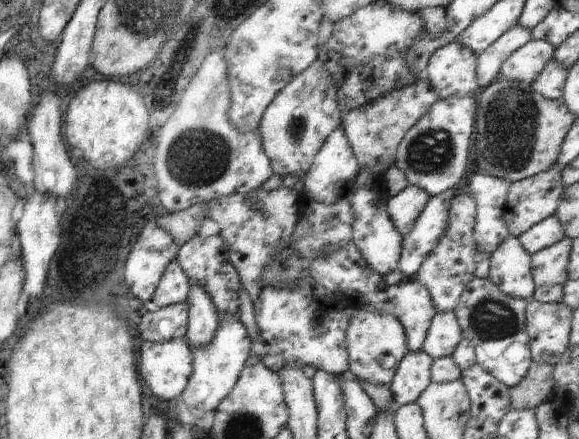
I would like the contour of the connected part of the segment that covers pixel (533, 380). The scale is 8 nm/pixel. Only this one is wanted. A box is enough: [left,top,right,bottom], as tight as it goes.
[510,362,554,410]

